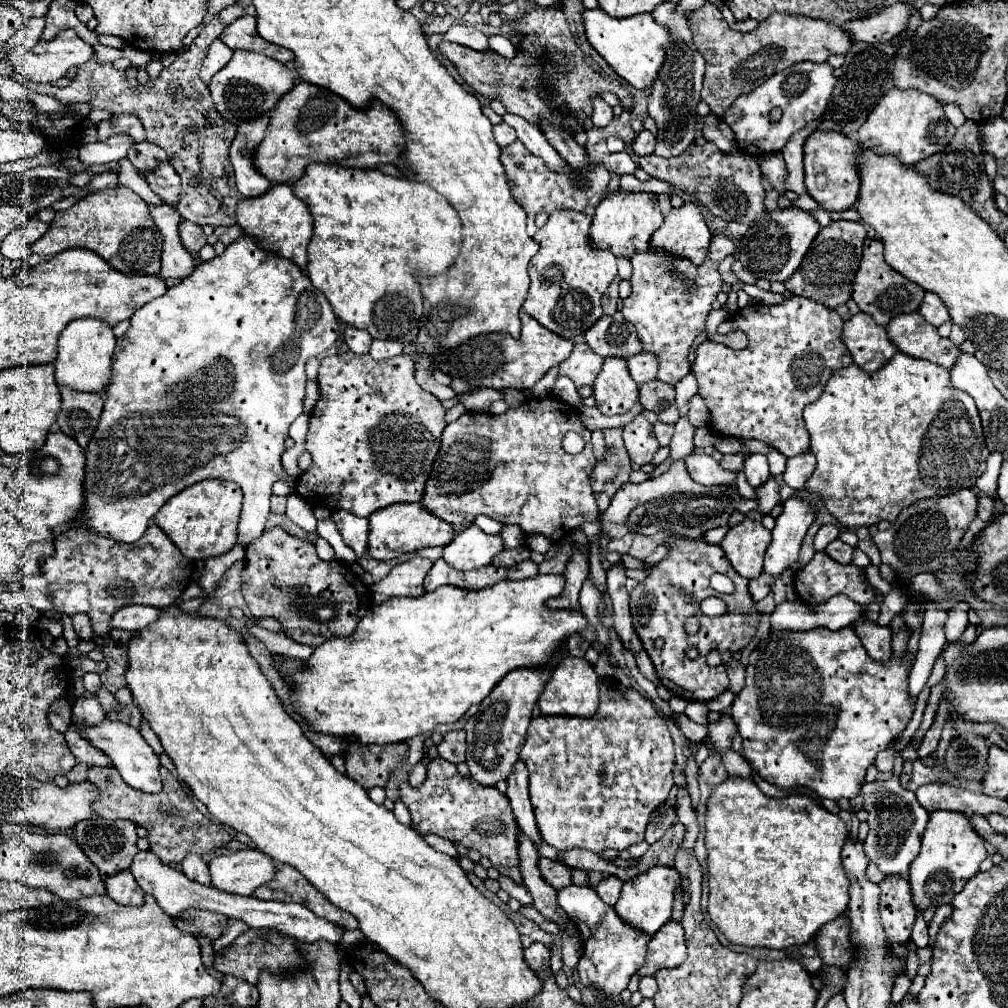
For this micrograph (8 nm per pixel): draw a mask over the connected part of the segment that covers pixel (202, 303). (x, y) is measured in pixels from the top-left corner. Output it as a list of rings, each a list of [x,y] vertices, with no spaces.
[[[242,235],[236,241],[232,241],[222,255],[216,255],[210,261],[202,261],[196,265],[192,275],[184,277],[178,285],[172,285],[162,297],[152,299],[144,307],[140,307],[132,319],[130,319],[130,329],[126,331],[124,337],[118,339],[116,351],[114,351],[114,363],[112,363],[112,381],[106,389],[106,403],[104,411],[98,423],[98,429],[88,445],[86,453],[86,479],[84,479],[84,489],[86,489],[86,503],[84,503],[84,519],[88,521],[88,529],[100,533],[100,535],[110,535],[116,541],[122,543],[136,543],[148,523],[154,519],[158,509],[176,493],[184,491],[186,487],[204,481],[204,479],[222,479],[222,481],[234,481],[240,485],[244,491],[244,503],[242,503],[242,513],[240,513],[240,523],[238,523],[238,543],[248,547],[252,539],[258,539],[260,533],[266,527],[266,517],[268,517],[268,499],[270,499],[270,489],[272,483],[278,479],[288,479],[292,481],[282,465],[280,457],[284,453],[284,441],[288,439],[288,429],[292,421],[304,413],[304,387],[306,387],[306,373],[304,365],[310,357],[316,357],[324,351],[328,351],[338,339],[338,319],[332,311],[332,305],[320,293],[310,279],[302,273],[296,263],[290,259],[280,259],[278,255],[272,255],[272,251],[264,251],[256,243],[256,239]]]

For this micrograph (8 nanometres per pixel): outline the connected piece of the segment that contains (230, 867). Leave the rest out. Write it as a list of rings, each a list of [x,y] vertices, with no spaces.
[[[248,849],[230,855],[218,855],[210,861],[212,885],[220,891],[230,891],[236,895],[254,895],[254,889],[268,883],[276,875],[276,865],[272,857]]]

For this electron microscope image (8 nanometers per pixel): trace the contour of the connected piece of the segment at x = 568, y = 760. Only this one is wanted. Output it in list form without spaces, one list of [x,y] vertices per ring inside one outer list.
[[[614,677],[600,679],[600,691],[598,715],[592,719],[534,717],[520,751],[520,759],[524,759],[530,773],[530,801],[542,839],[560,851],[568,851],[568,847],[624,851],[628,845],[644,841],[650,813],[668,797],[674,785],[674,743],[652,701],[642,697],[634,687],[624,687]]]

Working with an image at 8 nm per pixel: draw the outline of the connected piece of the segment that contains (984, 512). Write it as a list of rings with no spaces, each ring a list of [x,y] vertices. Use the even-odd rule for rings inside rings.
[[[978,497],[978,517],[984,521],[984,523],[990,523],[992,521],[992,509],[994,509],[994,501],[990,497]]]

